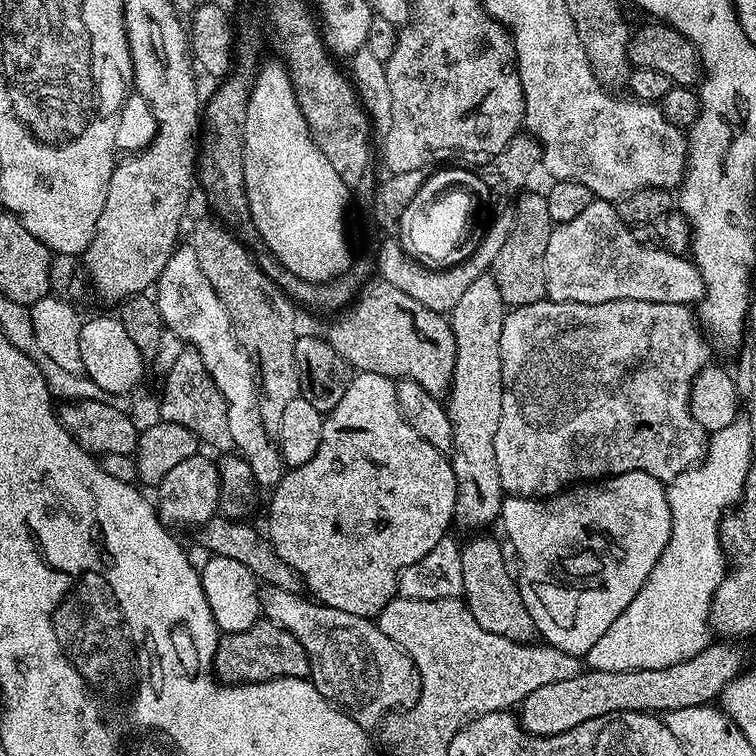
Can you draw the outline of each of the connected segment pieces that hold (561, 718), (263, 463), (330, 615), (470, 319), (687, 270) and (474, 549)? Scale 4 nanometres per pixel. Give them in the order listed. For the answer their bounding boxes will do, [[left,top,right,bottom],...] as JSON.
[[518,642,745,736],[154,246,286,489],[260,586,406,730],[446,274,506,530],[546,198,704,306],[460,534,538,644]]

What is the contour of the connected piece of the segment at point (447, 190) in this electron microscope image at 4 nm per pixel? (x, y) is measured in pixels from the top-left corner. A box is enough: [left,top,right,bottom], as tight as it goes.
[396,169,490,268]

